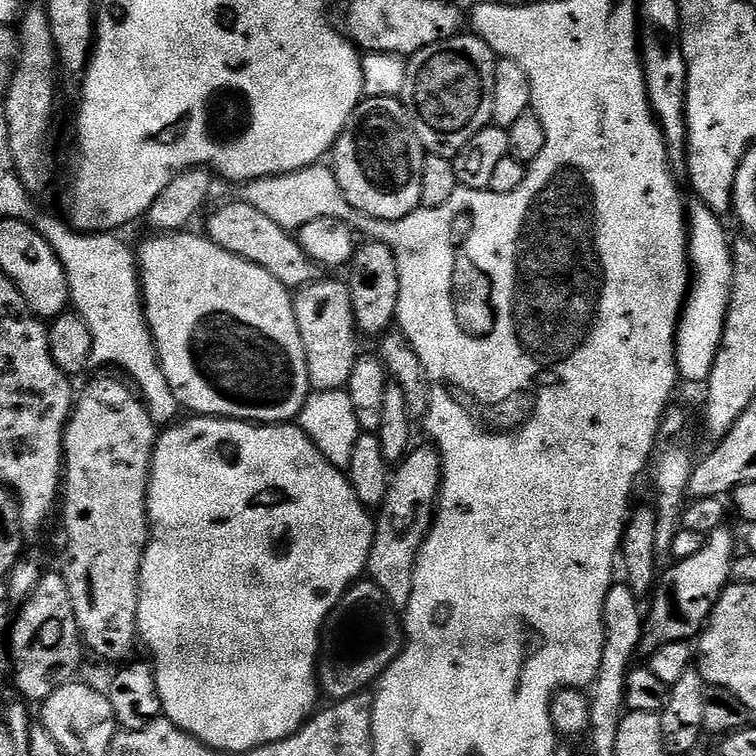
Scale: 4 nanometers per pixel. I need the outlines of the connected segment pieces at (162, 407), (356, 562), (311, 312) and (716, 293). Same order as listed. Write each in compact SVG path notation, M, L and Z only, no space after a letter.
M56 216L42 217L35 221L34 227L42 238L46 238L66 270L71 307L90 330L92 364L121 368L125 372L123 375L138 389L152 421L157 426L171 425L182 409L178 398L174 398L174 390L170 390L170 382L166 382L148 319L144 317L137 253L133 249L131 252L119 240L119 235L83 234L77 232L67 219L59 220Z
M193 415L188 419L192 420L181 419L179 422L165 427L156 438L156 452L152 456L152 471L148 474L148 526L150 535L148 548L144 551L144 561L140 567L140 601L138 602L136 630L142 644L145 644L152 651L150 660L156 669L156 681L158 682L158 694L160 695L163 715L175 722L183 732L189 732L195 740L200 740L209 748L216 749L217 753L240 752L240 754L247 754L255 748L261 748L267 744L284 740L288 736L293 736L299 728L303 728L308 723L310 717L317 711L316 699L322 696L322 688L318 680L316 684L316 655L320 652L320 631L324 628L324 619L331 612L333 615L337 611L340 599L345 592L365 575L370 550L374 546L374 538L376 537L376 525L373 513L360 501L358 494L352 489L351 479L341 469L333 466L322 454L322 450L318 450L318 446L314 446L310 437L295 423L254 424L247 420L225 420L218 416L198 415Z
M340 280L319 284L299 289L295 293L292 302L294 318L298 322L298 334L302 334L311 391L339 392L347 389L350 374L354 374L354 366L358 359L358 325L354 318L352 289L345 281L343 284Z
M692 202L686 208L688 226L688 263L690 265L690 287L680 313L680 322L676 325L676 370L681 381L688 384L707 385L714 370L716 355L722 342L724 323L728 317L728 303L732 301L732 240L724 229L724 224L717 213L711 212L705 204Z

